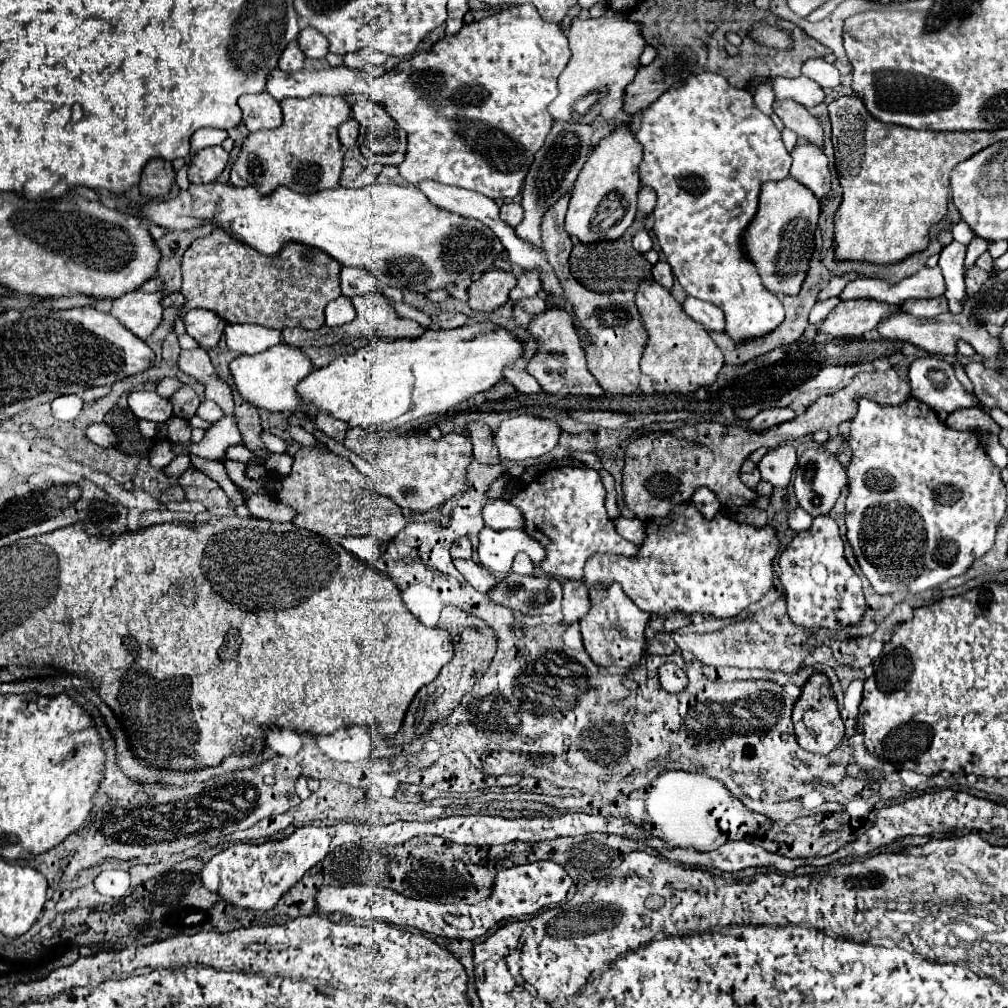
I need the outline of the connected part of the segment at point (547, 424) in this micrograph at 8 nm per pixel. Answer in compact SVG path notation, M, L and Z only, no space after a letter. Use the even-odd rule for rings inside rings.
M537 415L509 417L495 433L495 443L501 459L535 459L549 453L561 435L559 425L553 419Z

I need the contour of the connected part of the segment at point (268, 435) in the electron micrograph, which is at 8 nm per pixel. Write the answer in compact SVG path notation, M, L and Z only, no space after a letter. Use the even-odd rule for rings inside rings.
M262 430L260 437L270 452L284 453L286 451L287 443L282 438L273 435L271 432Z

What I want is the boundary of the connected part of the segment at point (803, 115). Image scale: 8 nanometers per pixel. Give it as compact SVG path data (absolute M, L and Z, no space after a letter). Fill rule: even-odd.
M783 99L773 103L773 111L779 115L785 127L793 129L799 137L805 137L807 141L823 147L823 129L821 123L797 101Z

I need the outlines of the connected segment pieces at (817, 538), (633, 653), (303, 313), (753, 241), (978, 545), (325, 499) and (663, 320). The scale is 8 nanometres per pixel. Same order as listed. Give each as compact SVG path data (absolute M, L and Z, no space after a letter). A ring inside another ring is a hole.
M829 515L815 517L811 529L797 533L787 545L779 557L779 581L787 597L787 613L797 625L839 629L859 623L865 613L861 579L845 561L839 527Z
M611 585L609 589L591 591L591 611L579 621L583 645L589 657L601 667L631 667L637 665L645 651L645 625L649 613L643 613L623 591L621 585Z
M215 229L209 237L197 239L183 255L181 273L183 287L181 293L187 299L183 311L201 307L217 313L227 323L257 323L273 329L285 327L303 327L319 329L325 323L325 307L341 295L339 289L339 271L341 265L325 253L319 253L307 245L287 245L279 257L265 257L247 245L239 245L223 229Z
M791 177L781 181L767 181L761 185L759 209L745 233L745 249L751 261L755 261L759 267L763 285L767 285L771 293L799 293L813 253L813 233L819 213L821 201L803 183Z
M909 397L903 405L895 405L895 407L885 407L871 399L863 399L863 401L859 401L857 415L851 419L849 447L853 451L853 457L847 467L847 475L849 475L849 495L847 495L847 509L845 509L847 539L853 547L853 553L857 557L857 563L859 563L863 575L869 579L869 583L873 585L873 589L877 593L881 593L881 595L895 593L895 591L923 593L927 589L935 589L935 587L943 585L945 581L949 581L951 577L963 575L977 557L985 555L993 547L995 531L1007 511L1007 503L1005 503L1007 491L1005 491L1005 483L1001 481L1001 471L995 469L995 465L991 465L991 459L987 459L987 451L983 449L983 445L979 445L979 431L951 429L947 423L939 421L937 413L929 405L923 405L915 397Z
M301 447L295 453L291 473L287 477L277 475L275 479L279 481L277 501L295 511L293 525L309 529L321 537L365 537L373 533L377 541L387 543L405 525L401 509L391 499L373 491L349 459L339 457L329 449Z
M643 279L639 283L639 289L637 289L637 307L641 311L645 327L649 331L649 341L647 341L643 359L641 359L641 373L645 373L645 375L651 377L655 391L659 391L659 393L688 395L694 393L694 391L697 391L703 385L711 385L715 381L719 369L723 367L723 355L721 355L719 347L707 335L707 331L703 329L703 325L699 325L697 321L693 321L681 309L681 303L671 295L671 291L665 289L661 283L653 281L653 279Z

